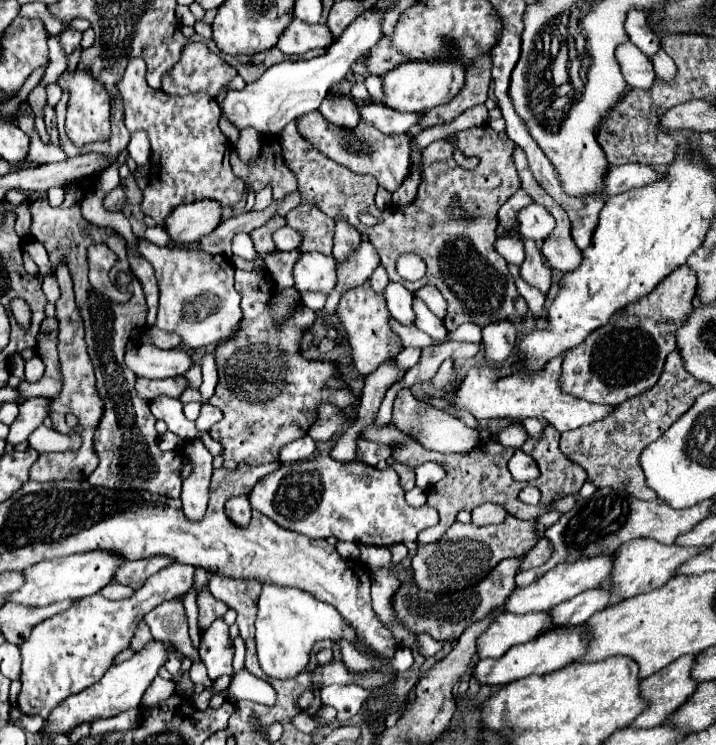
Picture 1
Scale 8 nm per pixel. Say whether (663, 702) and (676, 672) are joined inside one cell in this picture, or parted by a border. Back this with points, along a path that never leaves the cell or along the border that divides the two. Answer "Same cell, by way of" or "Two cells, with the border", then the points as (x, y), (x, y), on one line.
Same cell, by way of (666, 703), (675, 701)

